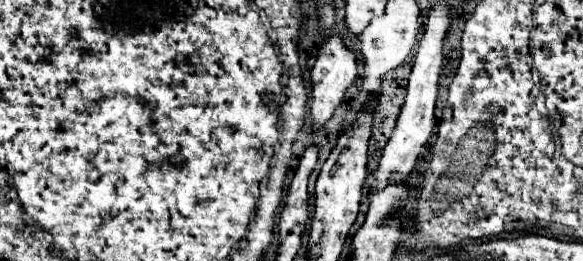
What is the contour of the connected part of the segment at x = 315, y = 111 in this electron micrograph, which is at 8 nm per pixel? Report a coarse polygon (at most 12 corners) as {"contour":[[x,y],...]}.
{"contour":[[340,33],[312,67],[314,127],[324,127],[358,79],[358,59]]}

